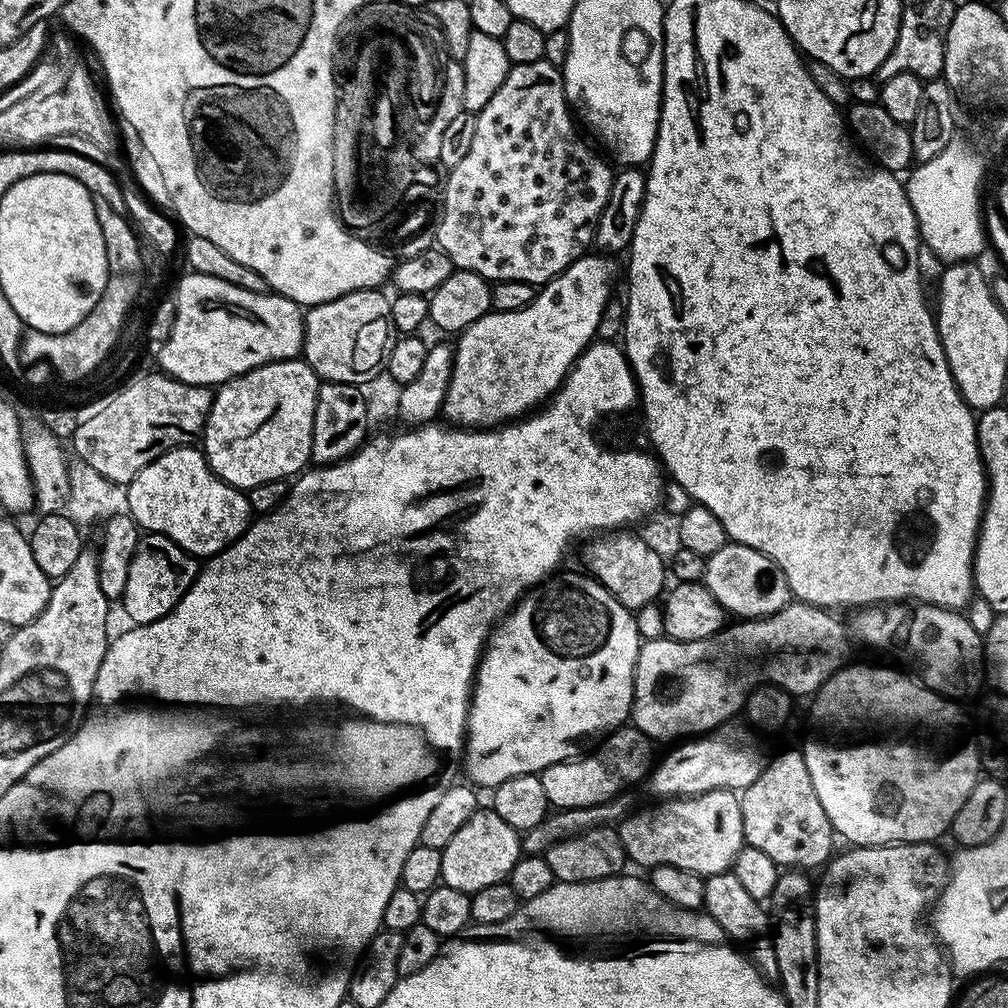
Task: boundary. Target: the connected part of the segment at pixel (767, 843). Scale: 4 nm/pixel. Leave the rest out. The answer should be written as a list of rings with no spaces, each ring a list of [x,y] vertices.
[[[803,751],[773,755],[762,774],[739,797],[747,847],[762,850],[784,870],[813,870],[827,865],[834,852],[832,823],[826,818],[826,810],[822,810],[822,802],[818,802],[818,794],[814,794],[814,782],[810,782]]]

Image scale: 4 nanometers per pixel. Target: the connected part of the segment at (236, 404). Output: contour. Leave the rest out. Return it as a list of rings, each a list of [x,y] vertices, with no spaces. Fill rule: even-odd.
[[[297,358],[295,360],[275,360],[269,364],[258,366],[249,372],[243,372],[242,375],[236,376],[232,380],[225,380],[223,384],[215,389],[212,397],[212,405],[210,406],[210,414],[206,418],[202,433],[202,441],[204,440],[204,444],[202,443],[202,451],[205,458],[208,460],[208,465],[213,474],[225,480],[230,486],[241,490],[247,490],[249,488],[262,486],[262,482],[274,482],[275,480],[287,481],[289,478],[295,477],[297,474],[305,471],[306,465],[312,459],[314,406],[316,405],[316,395],[318,394],[320,385],[321,381],[318,379],[316,372],[303,358]]]

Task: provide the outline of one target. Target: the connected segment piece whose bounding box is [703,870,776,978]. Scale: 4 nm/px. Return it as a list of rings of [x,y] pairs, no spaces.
[[[732,871],[719,872],[705,879],[703,911],[707,912],[710,918],[714,918],[714,922],[718,922],[721,933],[733,945],[743,949],[748,959],[765,977],[776,976],[770,913],[761,901],[750,898],[750,893],[738,883],[738,878],[734,878]]]

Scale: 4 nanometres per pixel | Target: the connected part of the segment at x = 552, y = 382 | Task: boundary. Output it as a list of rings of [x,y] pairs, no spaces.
[[[585,254],[573,260],[566,270],[543,285],[522,310],[491,311],[459,333],[457,340],[460,341],[454,344],[454,366],[442,409],[443,419],[449,425],[465,430],[491,430],[531,413],[553,392],[561,391],[572,363],[597,339],[604,307],[612,296],[612,279],[616,276],[616,264],[612,260],[615,259],[608,254],[592,255]]]

